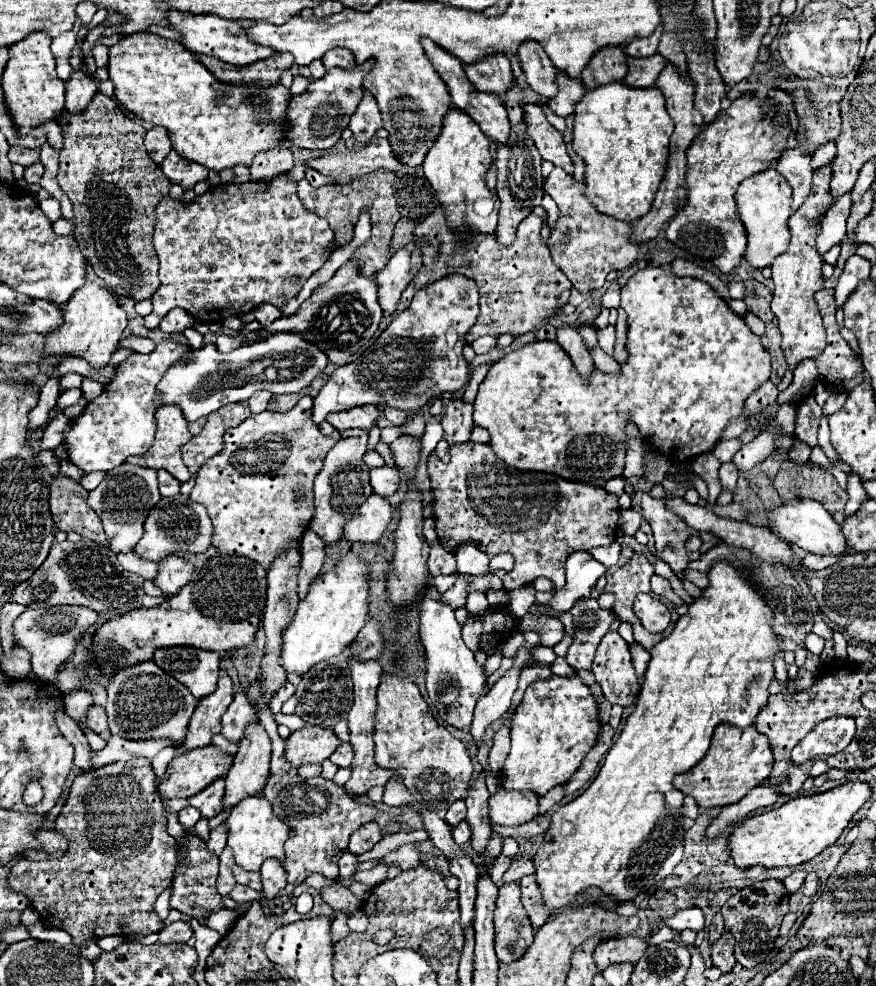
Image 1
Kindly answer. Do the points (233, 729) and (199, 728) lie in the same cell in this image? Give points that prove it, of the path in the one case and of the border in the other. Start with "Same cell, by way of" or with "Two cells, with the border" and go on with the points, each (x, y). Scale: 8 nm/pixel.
Two cells, with the border (222, 733), (222, 717), (225, 715), (225, 712), (229, 709), (229, 706), (233, 701), (234, 693), (236, 690)

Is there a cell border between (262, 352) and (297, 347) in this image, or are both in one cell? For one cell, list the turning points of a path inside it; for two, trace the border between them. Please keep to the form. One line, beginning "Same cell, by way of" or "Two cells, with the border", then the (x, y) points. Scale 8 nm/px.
Same cell, by way of (279, 345)

